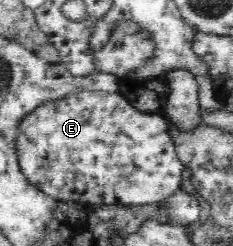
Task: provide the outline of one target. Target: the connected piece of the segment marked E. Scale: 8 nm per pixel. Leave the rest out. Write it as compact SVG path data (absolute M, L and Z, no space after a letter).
M78 90L73 94L65 95L65 98L42 102L41 106L35 107L32 113L25 115L25 118L21 119L20 129L18 129L18 139L16 139L16 151L22 174L39 191L42 191L45 195L52 197L58 202L72 200L94 205L116 203L124 207L158 204L164 201L164 199L168 199L170 195L174 195L181 188L182 171L185 169L185 166L181 163L177 155L176 145L170 136L166 118L161 114L142 113L134 109L120 92Z

